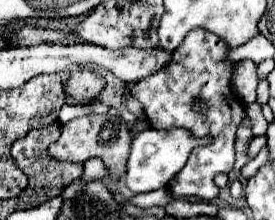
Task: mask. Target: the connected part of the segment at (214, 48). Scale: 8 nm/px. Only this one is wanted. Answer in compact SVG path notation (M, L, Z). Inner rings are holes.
M194 28L186 34L184 42L176 48L168 64L164 64L152 76L134 84L134 96L142 102L152 128L186 128L196 138L214 138L212 146L194 148L188 156L186 166L168 182L168 192L172 194L172 198L196 198L204 202L218 198L220 188L214 184L214 176L220 172L228 174L234 166L236 130L244 118L244 108L232 96L230 84L234 64L228 60L228 50L228 44L224 44L224 40L220 40L216 34L204 28ZM194 98L202 98L206 102L208 112L204 116L192 112L190 102Z

